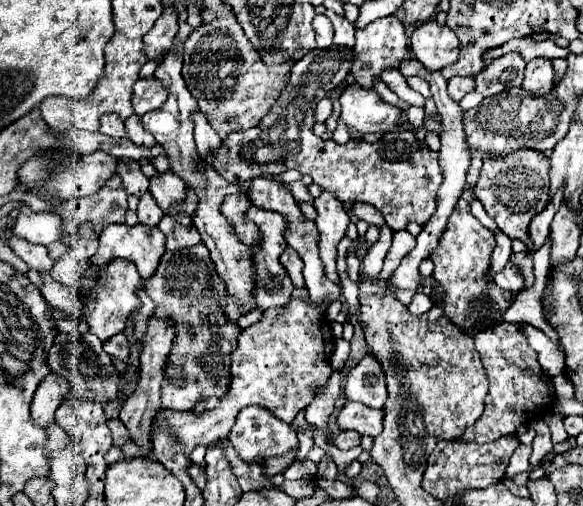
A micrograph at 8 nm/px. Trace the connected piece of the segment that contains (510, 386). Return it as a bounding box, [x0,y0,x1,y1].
[458,322,554,444]

